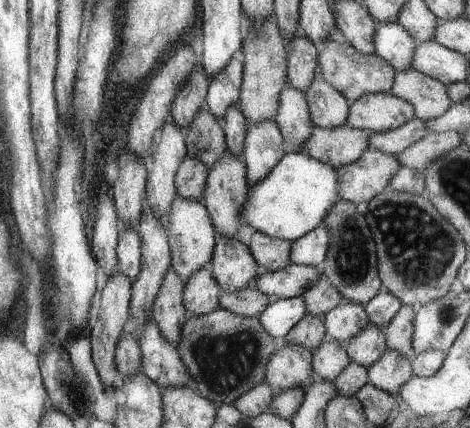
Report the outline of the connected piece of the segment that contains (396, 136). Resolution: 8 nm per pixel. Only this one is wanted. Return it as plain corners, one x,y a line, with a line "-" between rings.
415,117
409,122
404,122
402,126
394,128
394,130
388,130
388,132
370,131
368,146
382,153
396,156
428,134
424,121

